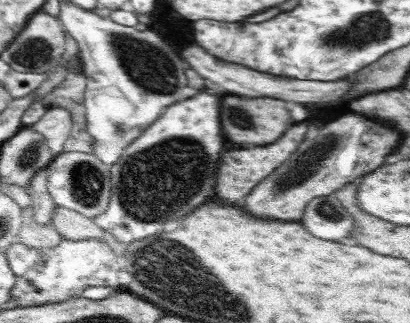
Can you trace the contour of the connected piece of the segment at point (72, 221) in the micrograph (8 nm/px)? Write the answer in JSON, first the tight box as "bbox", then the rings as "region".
{"bbox":[51,207,104,241],"region":[[[57,207],[52,215],[51,226],[62,238],[72,239],[73,241],[82,241],[88,236],[97,235],[103,239],[104,232],[95,226],[94,221],[85,218],[76,211]]]}

